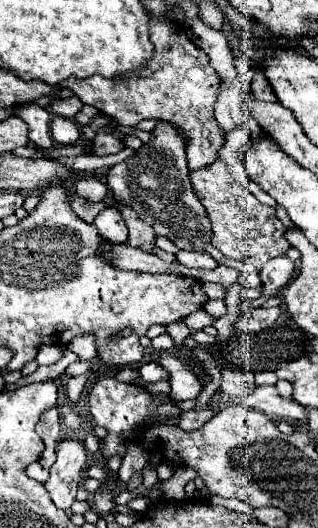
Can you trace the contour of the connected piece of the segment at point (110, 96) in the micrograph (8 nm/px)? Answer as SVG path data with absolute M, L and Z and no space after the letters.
M152 19L150 41L154 43L154 55L138 79L120 81L104 79L100 75L92 75L88 79L70 77L70 81L64 81L62 87L72 89L84 103L94 105L98 111L114 117L122 127L134 127L142 119L162 119L182 127L190 135L190 145L186 149L188 169L204 169L218 159L216 151L224 143L222 131L214 117L220 79L210 67L208 55L188 39L182 27Z

